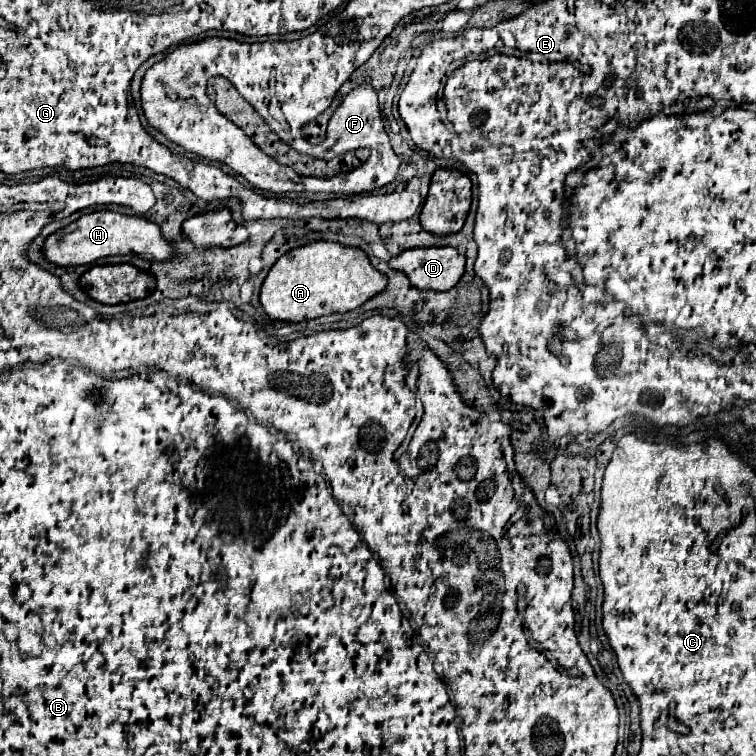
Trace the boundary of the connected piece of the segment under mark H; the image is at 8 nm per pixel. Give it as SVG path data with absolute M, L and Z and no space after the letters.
M94 211L46 237L42 247L44 259L58 267L76 267L110 255L136 255L144 261L164 261L172 257L170 243L162 237L158 225L144 217L128 217L112 211Z

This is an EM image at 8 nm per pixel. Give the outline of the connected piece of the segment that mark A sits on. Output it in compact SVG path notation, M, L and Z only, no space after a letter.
M314 241L284 253L272 265L260 289L260 303L274 321L302 323L322 315L352 311L384 287L386 275L370 265L364 251L340 243Z

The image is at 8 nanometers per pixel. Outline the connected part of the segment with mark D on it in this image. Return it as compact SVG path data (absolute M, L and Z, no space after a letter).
M420 247L392 257L388 265L404 271L416 289L448 291L462 277L464 261L464 255L452 247Z

